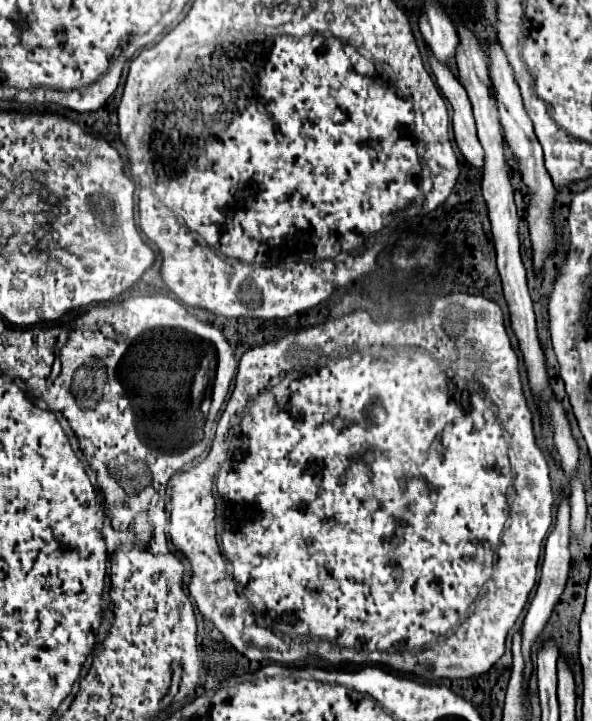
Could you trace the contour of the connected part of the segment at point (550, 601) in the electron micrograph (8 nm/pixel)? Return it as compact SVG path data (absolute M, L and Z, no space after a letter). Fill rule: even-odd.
M562 498L558 504L558 514L556 514L556 524L554 530L550 532L548 540L546 540L546 548L544 548L544 562L542 562L542 576L540 576L540 584L536 590L534 600L530 602L528 614L524 618L524 626L522 626L522 652L526 658L526 678L532 672L532 660L530 660L530 646L532 642L542 634L544 624L548 622L556 602L560 600L560 594L564 592L564 584L568 578L568 570L570 570L570 504L568 498Z

